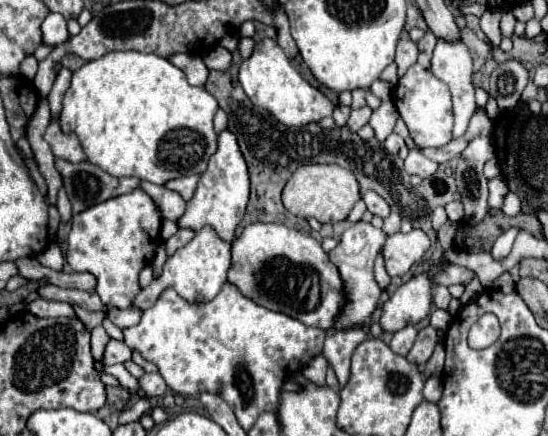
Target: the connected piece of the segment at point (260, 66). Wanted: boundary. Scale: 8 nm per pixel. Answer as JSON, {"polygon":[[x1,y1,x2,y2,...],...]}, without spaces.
{"polygon":[[271,38,255,44,251,58,247,58,239,68,239,82,255,106,269,110,285,126,305,126,309,122,319,122,333,112,331,100,303,80,303,76,283,54,281,46]]}

